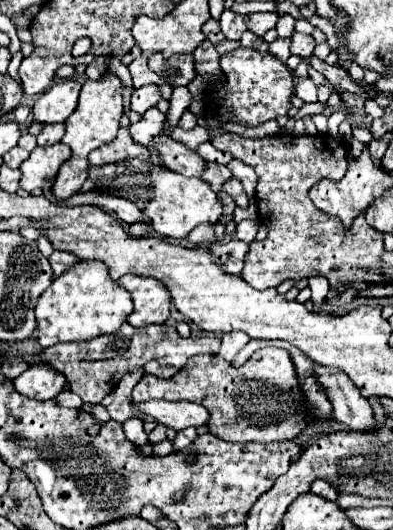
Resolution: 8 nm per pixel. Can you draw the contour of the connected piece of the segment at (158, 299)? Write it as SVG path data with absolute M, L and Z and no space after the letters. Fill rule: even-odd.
M125 275L117 283L131 293L135 305L133 313L127 319L129 325L133 327L145 327L151 323L161 325L169 319L171 297L169 291L165 291L165 285L161 285L161 281L151 277Z

